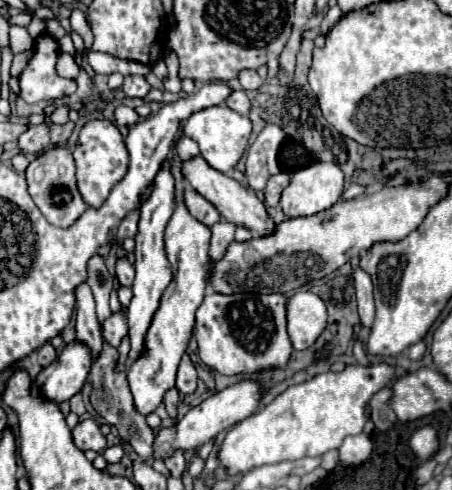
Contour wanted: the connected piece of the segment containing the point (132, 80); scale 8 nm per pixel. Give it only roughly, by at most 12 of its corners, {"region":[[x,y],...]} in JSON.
{"region":[[126,76],[122,90],[128,98],[144,98],[150,84],[140,76]]}

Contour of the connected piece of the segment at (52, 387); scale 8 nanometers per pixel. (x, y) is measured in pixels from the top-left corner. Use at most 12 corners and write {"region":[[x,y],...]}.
{"region":[[72,342],[36,384],[60,404],[82,390],[92,356]]}

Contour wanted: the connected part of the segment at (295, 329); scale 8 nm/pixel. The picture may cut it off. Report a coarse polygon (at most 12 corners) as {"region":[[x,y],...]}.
{"region":[[312,292],[288,300],[294,350],[314,346],[326,328],[326,304]]}

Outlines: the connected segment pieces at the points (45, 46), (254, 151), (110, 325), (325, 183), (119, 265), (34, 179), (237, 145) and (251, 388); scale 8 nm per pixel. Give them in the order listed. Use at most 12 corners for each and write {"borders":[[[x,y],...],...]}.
{"borders":[[[34,40],[20,74],[28,102],[58,100],[76,92],[76,80],[56,74],[58,40]],[[266,124],[246,156],[248,188],[264,190],[280,172],[284,132]],[[124,312],[112,314],[102,326],[102,338],[120,346],[128,334]],[[316,162],[292,174],[280,206],[310,216],[336,204],[344,172]],[[128,256],[118,258],[116,278],[134,280],[134,266]],[[54,146],[26,168],[28,194],[54,226],[88,208],[70,146]],[[228,106],[192,114],[184,134],[218,172],[242,158],[252,122]],[[256,382],[214,392],[172,426],[158,428],[154,458],[196,452],[252,416]]]}

